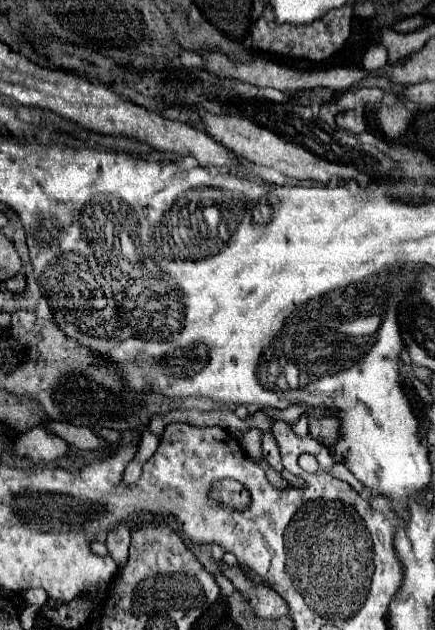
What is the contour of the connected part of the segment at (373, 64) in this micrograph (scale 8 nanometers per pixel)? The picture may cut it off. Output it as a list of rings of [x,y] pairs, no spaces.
[[[375,43],[367,49],[365,57],[363,57],[363,67],[371,73],[371,71],[377,71],[381,67],[387,65],[387,51],[383,49],[381,43]]]

